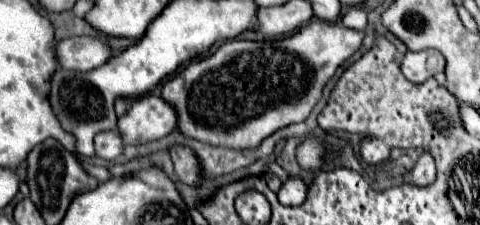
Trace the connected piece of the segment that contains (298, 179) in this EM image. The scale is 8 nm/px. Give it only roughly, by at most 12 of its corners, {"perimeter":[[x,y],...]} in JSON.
{"perimeter":[[288,176],[277,192],[284,206],[300,206],[308,186],[302,176]]}

